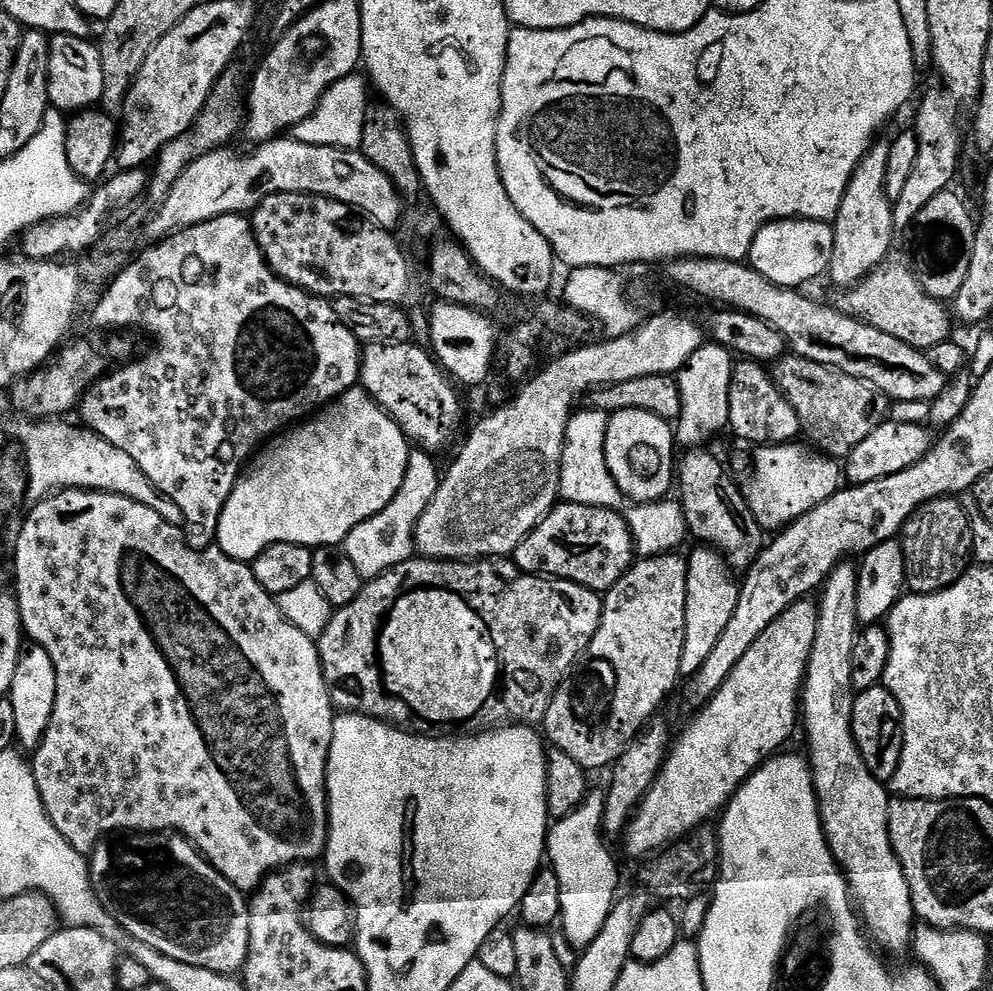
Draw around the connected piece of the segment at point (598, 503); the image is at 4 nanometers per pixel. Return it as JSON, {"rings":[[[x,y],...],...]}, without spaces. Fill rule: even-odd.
{"rings":[[[597,410],[581,413],[572,417],[567,426],[560,473],[561,499],[569,503],[621,511],[623,504],[626,504],[626,498],[618,490],[605,458],[605,435],[610,427],[609,415]],[[588,444],[592,444],[596,452],[588,452]]]}

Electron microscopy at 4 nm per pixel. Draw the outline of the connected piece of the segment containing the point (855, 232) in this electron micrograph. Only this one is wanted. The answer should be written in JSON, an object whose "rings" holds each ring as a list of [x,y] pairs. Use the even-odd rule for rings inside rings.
{"rings":[[[873,143],[866,155],[860,160],[860,164],[856,167],[856,173],[850,178],[848,189],[844,191],[840,209],[832,224],[834,250],[830,254],[826,276],[827,279],[832,279],[840,287],[840,290],[847,290],[853,288],[855,284],[861,284],[878,265],[889,259],[888,251],[892,248],[892,235],[894,235],[892,201],[889,200],[884,189],[886,186],[886,158],[890,158],[890,150],[887,143],[880,143]]]}

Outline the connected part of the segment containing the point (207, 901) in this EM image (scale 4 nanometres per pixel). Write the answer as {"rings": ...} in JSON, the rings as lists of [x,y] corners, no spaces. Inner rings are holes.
{"rings":[[[124,834],[119,838],[112,838],[107,842],[97,843],[90,856],[90,875],[98,893],[100,905],[113,916],[125,933],[129,932],[133,936],[131,939],[135,943],[150,946],[154,950],[166,954],[166,958],[174,958],[183,964],[205,968],[211,972],[232,974],[235,973],[235,968],[237,971],[243,969],[244,965],[247,964],[248,951],[250,950],[250,918],[252,917],[249,901],[244,901],[247,900],[245,893],[234,887],[217,868],[213,868],[205,860],[202,853],[189,840],[185,840],[184,837],[175,834]]]}

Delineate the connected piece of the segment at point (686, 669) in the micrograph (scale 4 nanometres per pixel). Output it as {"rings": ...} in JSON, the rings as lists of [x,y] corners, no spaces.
{"rings":[[[696,546],[688,562],[688,589],[686,590],[686,606],[684,607],[684,649],[682,650],[681,673],[691,678],[699,672],[700,667],[710,658],[714,646],[718,646],[718,638],[722,638],[722,630],[730,626],[730,618],[734,618],[734,610],[738,606],[740,584],[732,577],[729,565],[723,556],[712,546]]]}

